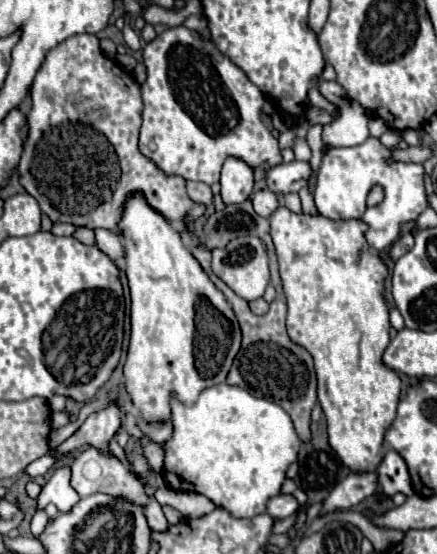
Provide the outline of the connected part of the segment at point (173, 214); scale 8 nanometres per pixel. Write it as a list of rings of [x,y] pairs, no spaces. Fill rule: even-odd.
[[[92,34],[70,36],[56,48],[52,48],[40,66],[30,88],[30,112],[28,112],[28,138],[24,142],[22,158],[18,164],[18,178],[22,188],[36,198],[40,210],[48,214],[52,222],[70,222],[74,226],[86,226],[90,230],[104,228],[120,232],[118,224],[128,198],[140,192],[150,208],[164,216],[170,224],[184,224],[200,218],[206,206],[194,202],[186,192],[186,182],[180,176],[166,176],[158,172],[156,164],[150,164],[138,152],[138,130],[142,122],[142,92],[134,76],[106,58],[98,46],[98,38]],[[102,108],[102,120],[90,120],[90,112]]]

